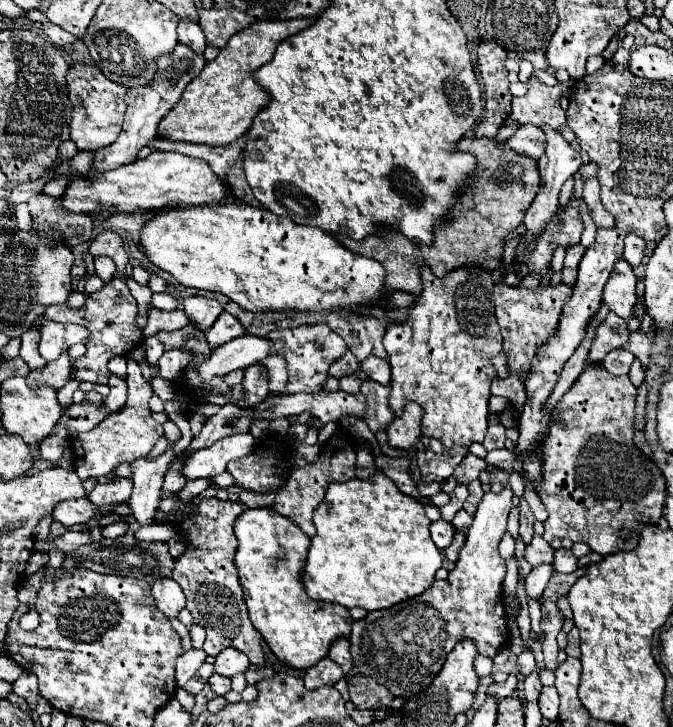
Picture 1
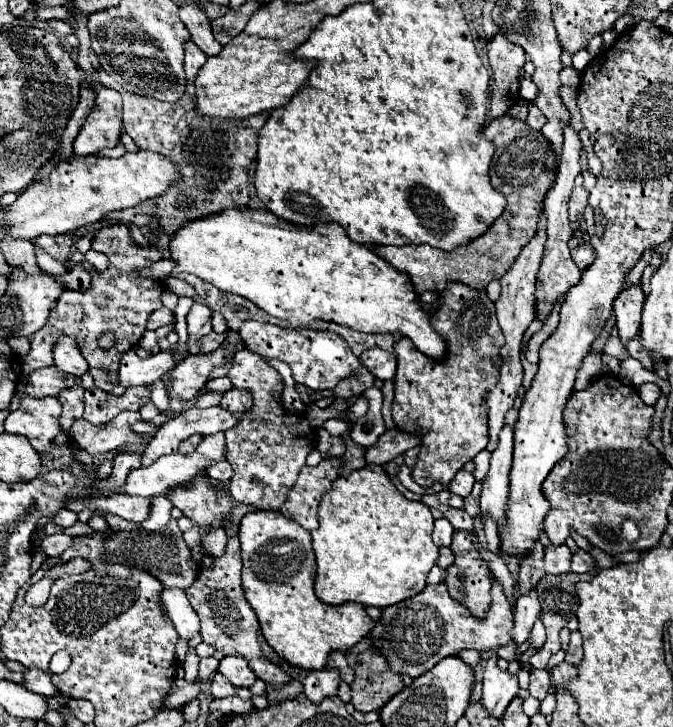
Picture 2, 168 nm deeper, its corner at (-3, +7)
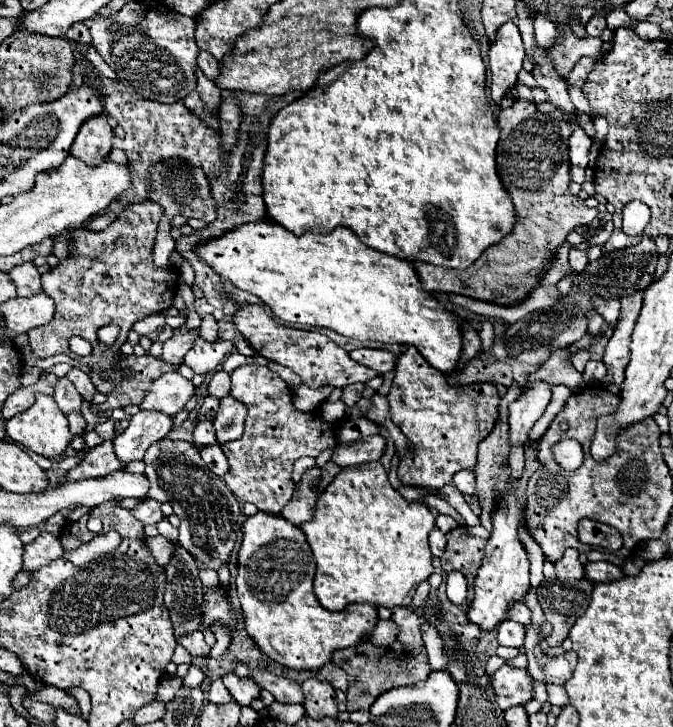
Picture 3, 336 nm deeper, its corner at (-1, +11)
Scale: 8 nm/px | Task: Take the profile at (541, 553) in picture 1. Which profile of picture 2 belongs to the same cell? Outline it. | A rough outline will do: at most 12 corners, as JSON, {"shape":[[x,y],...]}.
{"shape":[[551,545],[545,551],[545,571],[571,573],[567,545]]}

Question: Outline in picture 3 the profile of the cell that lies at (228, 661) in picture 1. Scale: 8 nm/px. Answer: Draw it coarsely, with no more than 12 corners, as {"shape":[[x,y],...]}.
{"shape":[[225,673],[223,683],[239,705],[259,697],[259,685],[249,677]]}

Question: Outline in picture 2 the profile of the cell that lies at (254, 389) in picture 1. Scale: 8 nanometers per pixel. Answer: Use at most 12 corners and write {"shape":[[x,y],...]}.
{"shape":[[229,389],[221,407],[241,415],[253,407],[251,393]]}

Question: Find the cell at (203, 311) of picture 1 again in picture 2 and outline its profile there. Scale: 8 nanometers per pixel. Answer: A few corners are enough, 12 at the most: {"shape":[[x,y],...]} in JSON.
{"shape":[[193,303],[187,325],[187,349],[203,355],[201,335],[211,333],[211,309]]}

